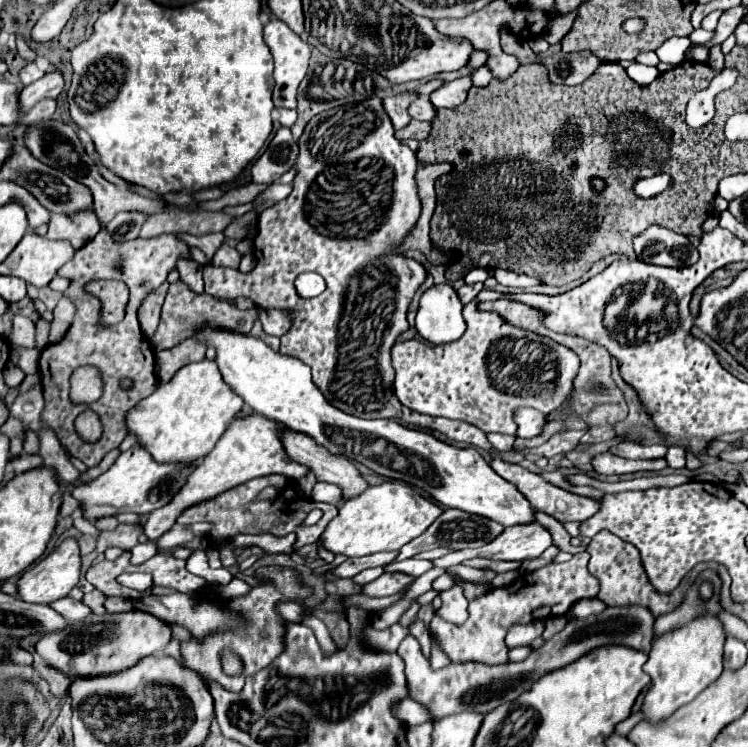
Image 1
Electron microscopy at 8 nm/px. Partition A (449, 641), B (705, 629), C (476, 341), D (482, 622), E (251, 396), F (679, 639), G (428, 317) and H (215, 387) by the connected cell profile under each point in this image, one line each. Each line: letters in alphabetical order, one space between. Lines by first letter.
A D
B F
C
E
G
H

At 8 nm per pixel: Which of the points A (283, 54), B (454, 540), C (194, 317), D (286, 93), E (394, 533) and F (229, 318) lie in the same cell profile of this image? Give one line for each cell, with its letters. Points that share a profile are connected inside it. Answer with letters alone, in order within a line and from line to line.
A D
B
C F
E

